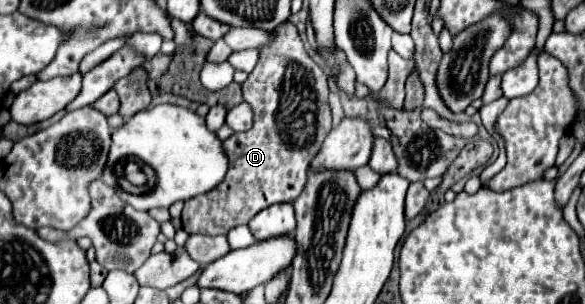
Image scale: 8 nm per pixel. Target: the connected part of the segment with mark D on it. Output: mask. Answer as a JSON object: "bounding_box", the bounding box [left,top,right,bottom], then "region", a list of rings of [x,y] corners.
{"bounding_box":[183,23,331,235],"region":[[[281,23],[275,29],[275,39],[271,45],[261,49],[257,67],[249,73],[247,81],[241,85],[245,103],[251,105],[255,113],[255,123],[245,133],[235,133],[231,139],[223,141],[225,151],[229,153],[229,173],[217,189],[205,193],[205,197],[193,197],[185,201],[183,207],[183,229],[187,233],[201,235],[227,235],[229,229],[237,225],[247,225],[253,215],[273,203],[291,203],[299,197],[307,181],[307,167],[319,153],[323,139],[331,129],[331,109],[327,103],[329,95],[329,77],[327,73],[307,55],[295,25]]]}

